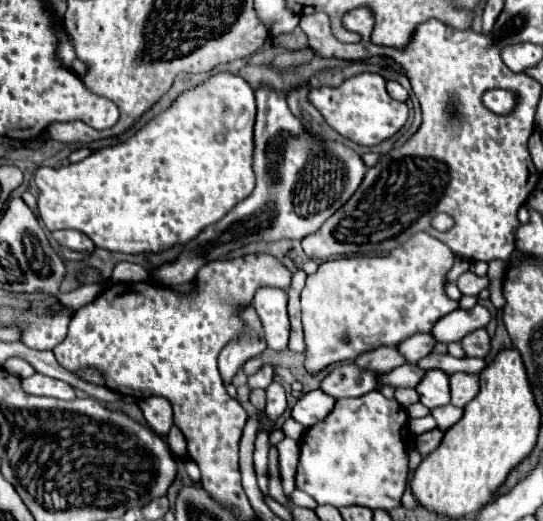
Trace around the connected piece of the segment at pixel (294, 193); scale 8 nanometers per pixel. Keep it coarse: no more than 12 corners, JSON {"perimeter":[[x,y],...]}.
{"perimeter":[[261,87],[255,189],[153,271],[165,285],[255,241],[303,239],[357,191],[343,143]]}

